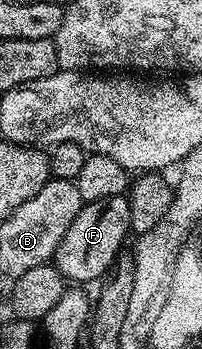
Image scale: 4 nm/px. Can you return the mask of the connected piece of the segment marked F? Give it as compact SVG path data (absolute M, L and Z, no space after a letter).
M115 195L114 197L106 197L102 201L85 203L81 207L78 217L74 217L74 221L70 221L70 229L66 229L66 237L62 237L62 241L58 245L54 256L54 266L68 281L80 281L76 279L103 280L113 270L113 264L125 246L123 245L124 238L130 235L130 225L130 205L124 195Z

